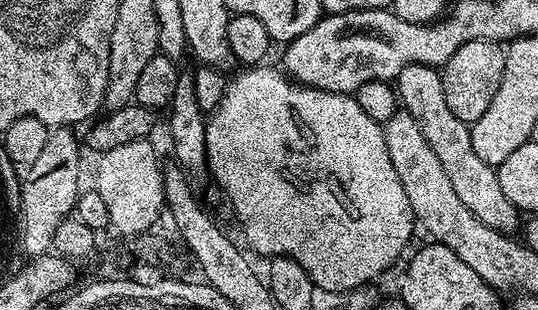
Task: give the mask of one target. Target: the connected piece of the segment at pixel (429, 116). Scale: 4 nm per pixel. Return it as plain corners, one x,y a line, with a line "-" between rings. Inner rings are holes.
410,64
398,72
394,79
394,89
397,99
402,103
403,109
417,121
426,141
438,156
454,195
458,196
466,208
478,216
483,224
496,229
499,233
515,235
522,226
522,214
514,204
510,204
502,192
502,184
498,184
496,167
486,164
474,152
474,144
470,144
472,131
469,123
458,120
453,110
446,105
446,92
442,88
442,76
435,66
-
516,230
516,231
515,231

